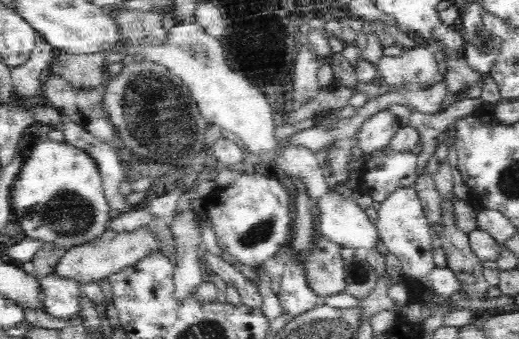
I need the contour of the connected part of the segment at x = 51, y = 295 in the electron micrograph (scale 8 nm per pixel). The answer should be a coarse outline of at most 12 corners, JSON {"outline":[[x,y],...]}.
{"outline":[[53,272],[41,284],[47,314],[77,315],[80,281]]}

